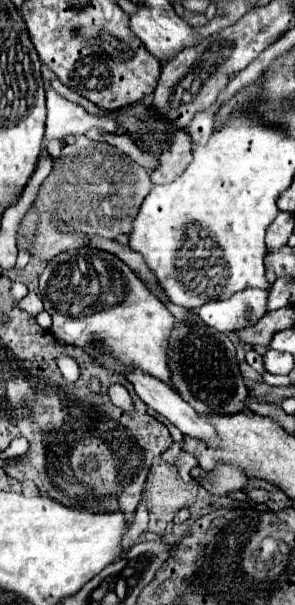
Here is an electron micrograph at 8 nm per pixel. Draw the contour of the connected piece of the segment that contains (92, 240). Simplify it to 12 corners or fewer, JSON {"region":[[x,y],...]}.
{"region":[[89,236],[87,246],[121,258],[147,286],[169,302],[139,252],[117,240]]}

